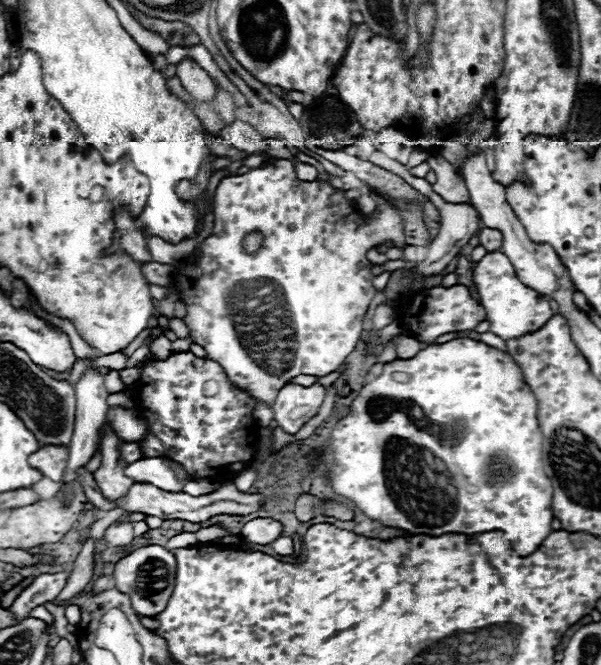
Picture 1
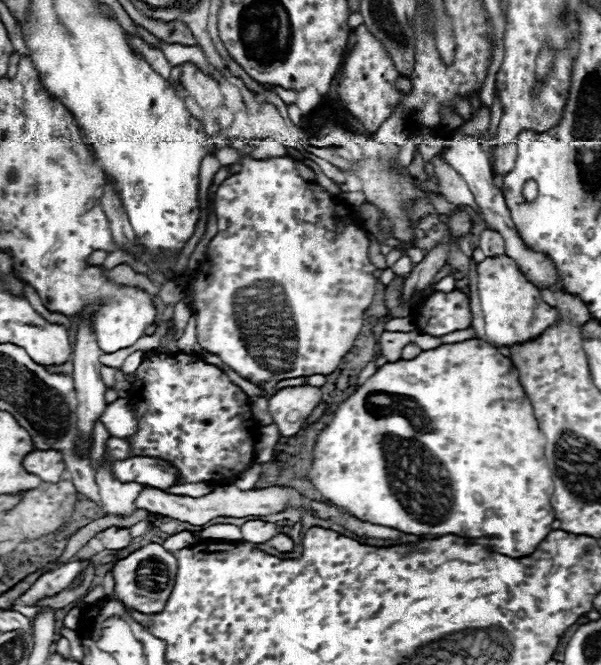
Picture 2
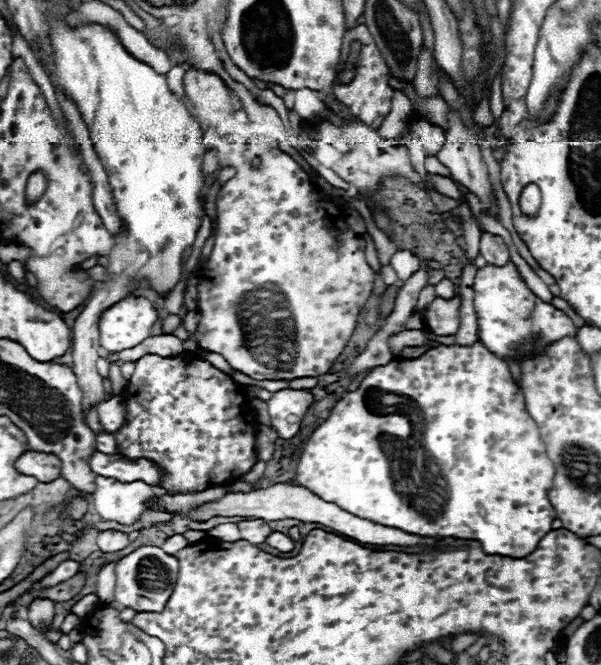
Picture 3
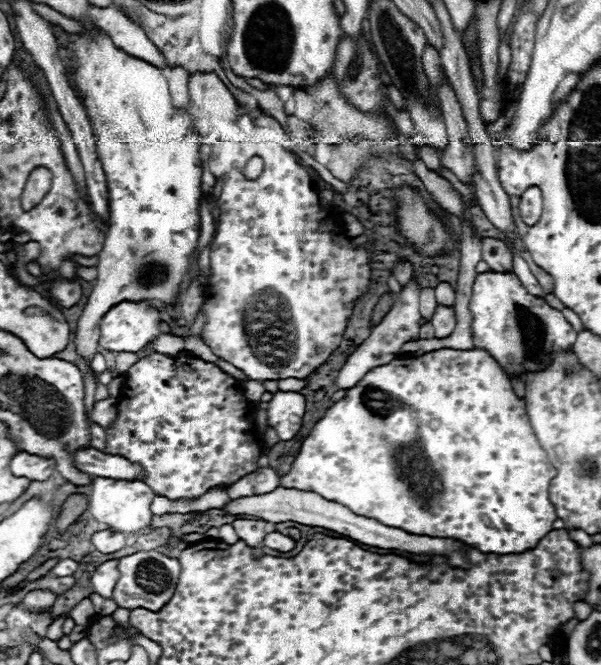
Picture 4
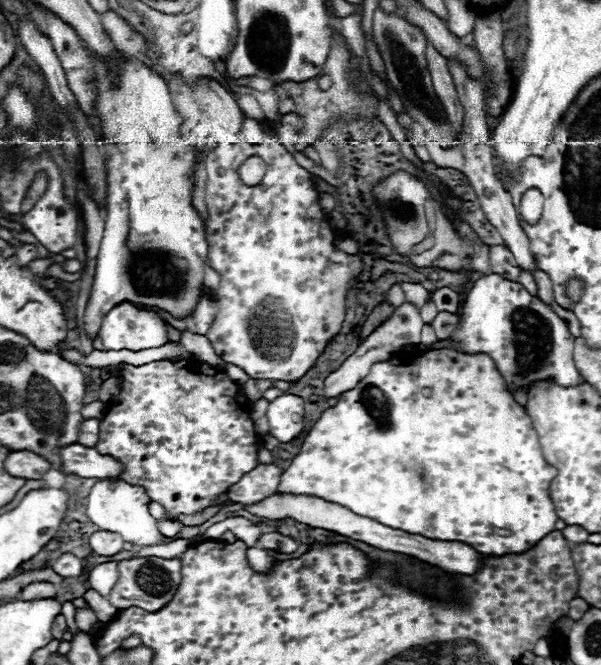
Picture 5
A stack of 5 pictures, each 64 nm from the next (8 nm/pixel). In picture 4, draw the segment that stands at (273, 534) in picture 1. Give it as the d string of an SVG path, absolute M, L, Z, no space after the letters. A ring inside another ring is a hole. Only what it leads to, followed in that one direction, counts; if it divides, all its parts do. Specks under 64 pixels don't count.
M234 520L232 522L234 530L238 532L238 538L248 542L248 546L256 548L264 542L266 534L268 534L268 522L264 520Z

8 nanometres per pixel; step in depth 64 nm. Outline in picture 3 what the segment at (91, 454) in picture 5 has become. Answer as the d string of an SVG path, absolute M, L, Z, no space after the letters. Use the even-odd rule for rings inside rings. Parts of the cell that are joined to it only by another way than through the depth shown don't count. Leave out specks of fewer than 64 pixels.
M94 452L90 458L90 466L96 474L114 478L120 482L142 480L150 486L158 486L164 476L162 470L154 462L150 462L146 458L130 460L130 458L124 458L122 454L110 456L110 454L102 454L102 452Z

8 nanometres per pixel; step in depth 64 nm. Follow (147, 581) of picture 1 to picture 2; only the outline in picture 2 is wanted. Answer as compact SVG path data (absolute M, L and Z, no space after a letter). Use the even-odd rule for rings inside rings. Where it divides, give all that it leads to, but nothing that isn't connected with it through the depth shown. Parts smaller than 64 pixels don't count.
M148 544L136 552L132 552L130 556L118 560L112 568L112 576L114 576L114 592L118 598L124 598L124 604L136 612L142 612L142 614L158 614L164 610L166 606L166 600L174 588L174 578L176 578L176 558L172 552L164 550L160 544Z

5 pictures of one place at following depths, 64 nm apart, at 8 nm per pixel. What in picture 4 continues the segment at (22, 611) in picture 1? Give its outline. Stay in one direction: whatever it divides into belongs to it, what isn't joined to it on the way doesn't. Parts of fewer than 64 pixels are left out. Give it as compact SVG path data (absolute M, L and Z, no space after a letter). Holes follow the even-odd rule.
M64 558L64 560L60 560L60 562L52 568L50 574L62 578L62 576L72 576L76 570L78 570L78 562L74 562L74 560L70 560L70 558Z

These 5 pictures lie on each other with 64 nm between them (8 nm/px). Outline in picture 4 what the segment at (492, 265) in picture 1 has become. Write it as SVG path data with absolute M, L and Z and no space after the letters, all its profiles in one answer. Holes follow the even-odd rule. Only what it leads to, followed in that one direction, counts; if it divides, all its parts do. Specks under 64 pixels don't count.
M482 272L472 286L472 338L474 348L488 350L508 374L538 370L558 350L574 346L576 332L560 310L550 308L544 298L528 294L514 272Z

